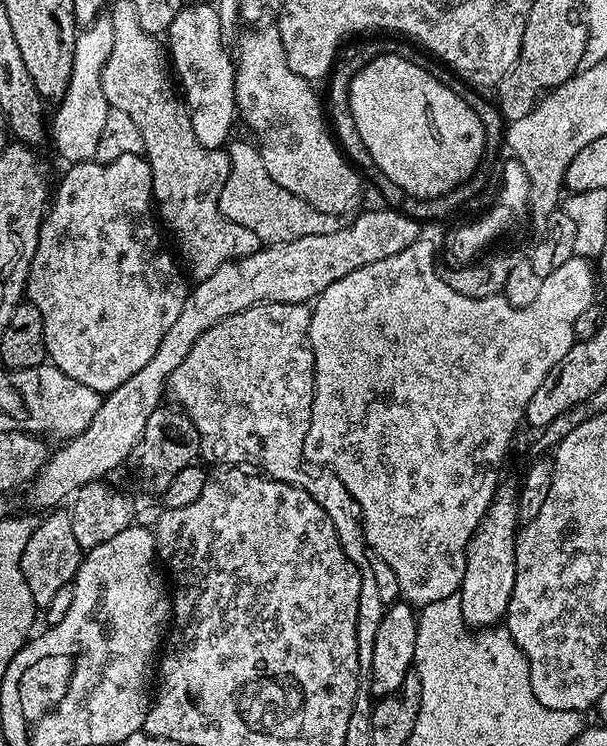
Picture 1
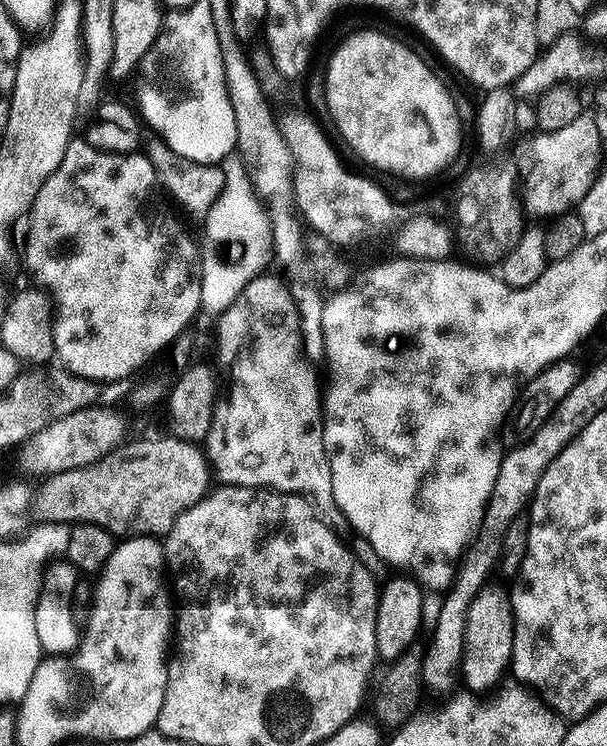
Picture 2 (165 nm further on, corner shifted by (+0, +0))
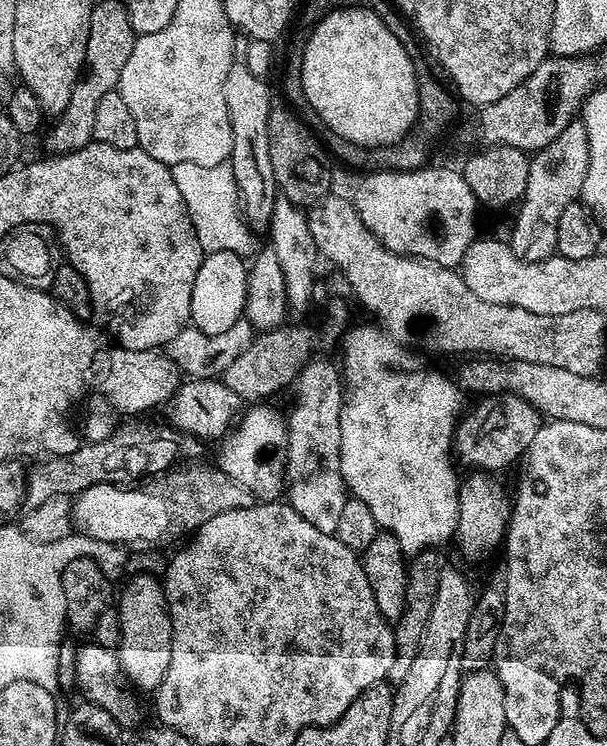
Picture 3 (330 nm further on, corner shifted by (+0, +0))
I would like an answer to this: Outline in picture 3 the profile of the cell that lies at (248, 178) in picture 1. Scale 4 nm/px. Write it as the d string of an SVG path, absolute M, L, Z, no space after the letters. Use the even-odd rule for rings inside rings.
M178 162L171 165L171 169L174 183L178 185L178 191L182 194L182 202L186 202L194 234L198 234L198 242L204 253L229 252L241 258L255 257L258 251L258 236L244 221L231 163L203 168L198 166L198 162Z

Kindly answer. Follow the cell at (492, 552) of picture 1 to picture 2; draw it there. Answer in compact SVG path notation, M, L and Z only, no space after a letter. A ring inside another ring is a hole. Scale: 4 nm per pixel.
M486 586L476 595L474 602L470 604L466 618L460 676L462 684L468 687L465 689L472 694L488 691L491 693L501 683L499 680L503 678L504 672L506 676L512 663L512 647L514 646L512 602L505 593L503 596L498 589L492 587Z

